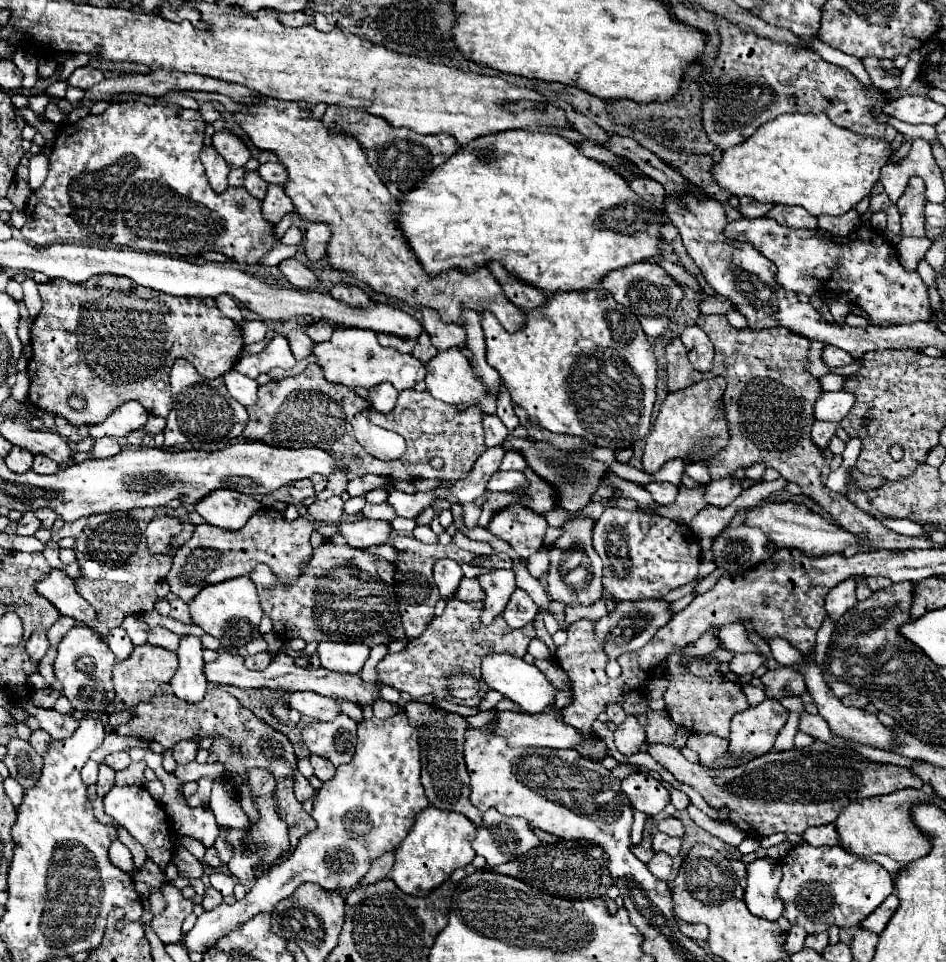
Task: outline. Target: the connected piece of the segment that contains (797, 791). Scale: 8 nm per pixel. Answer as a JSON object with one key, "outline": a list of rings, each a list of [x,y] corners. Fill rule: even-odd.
{"outline":[[[818,739],[808,749],[768,751],[730,769],[706,769],[704,765],[700,767],[700,763],[690,763],[680,749],[672,745],[652,745],[648,753],[666,767],[676,781],[696,789],[710,807],[728,807],[732,823],[748,837],[768,837],[780,831],[802,835],[806,827],[834,823],[840,811],[856,799],[886,795],[906,787],[918,789],[924,785],[908,767],[866,763],[852,747],[830,745]]]}

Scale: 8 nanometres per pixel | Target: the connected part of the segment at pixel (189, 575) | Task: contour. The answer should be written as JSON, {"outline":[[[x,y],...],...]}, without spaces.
{"outline":[[[262,507],[238,531],[228,531],[222,527],[212,527],[208,523],[202,523],[196,527],[190,541],[186,541],[182,547],[172,547],[170,541],[183,529],[179,522],[180,519],[172,518],[170,515],[154,517],[148,523],[146,539],[148,539],[148,549],[152,553],[172,555],[174,563],[170,573],[166,575],[166,581],[170,585],[170,591],[186,603],[190,603],[194,595],[198,595],[206,585],[234,579],[240,575],[250,575],[250,571],[258,563],[266,563],[276,575],[280,575],[282,581],[290,581],[292,577],[302,573],[300,565],[308,563],[312,555],[310,535],[314,531],[314,523],[306,517],[286,521],[284,515],[274,507]]]}

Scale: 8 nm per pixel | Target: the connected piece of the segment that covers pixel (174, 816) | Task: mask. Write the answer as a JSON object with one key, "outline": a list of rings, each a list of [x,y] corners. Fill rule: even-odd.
{"outline":[[[132,748],[128,754],[132,761],[145,761],[150,769],[154,769],[156,777],[164,783],[164,797],[162,805],[166,807],[166,813],[172,821],[176,821],[176,831],[180,835],[190,835],[198,841],[202,841],[206,847],[214,845],[218,837],[218,823],[214,813],[208,807],[190,807],[186,799],[182,797],[180,785],[176,783],[176,777],[166,773],[162,767],[162,755],[152,753],[150,749]]]}

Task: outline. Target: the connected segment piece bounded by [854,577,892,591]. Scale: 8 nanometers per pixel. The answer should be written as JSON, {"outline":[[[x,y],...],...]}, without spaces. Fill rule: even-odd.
{"outline":[[[854,577],[856,581],[864,581],[872,591],[878,591],[878,589],[884,589],[884,587],[890,587],[892,581],[890,579],[882,579],[882,577]]]}

